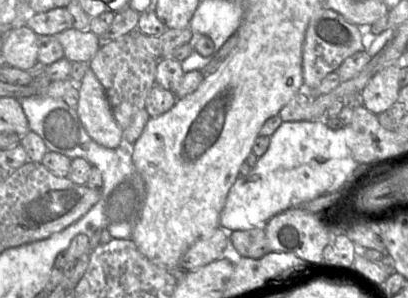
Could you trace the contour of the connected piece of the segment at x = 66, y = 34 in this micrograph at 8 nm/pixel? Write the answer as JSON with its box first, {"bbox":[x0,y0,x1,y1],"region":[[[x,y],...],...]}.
{"bbox":[55,28,103,63],"region":[[[75,28],[66,29],[55,36],[62,45],[64,57],[70,62],[88,63],[103,43],[93,32]]]}

